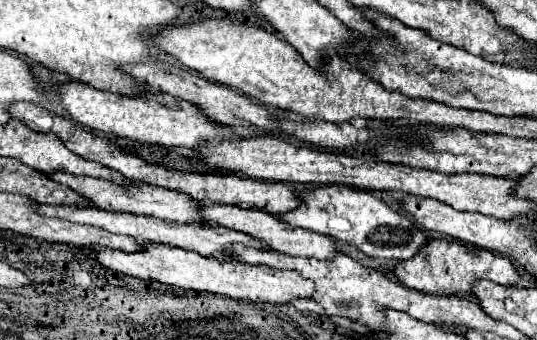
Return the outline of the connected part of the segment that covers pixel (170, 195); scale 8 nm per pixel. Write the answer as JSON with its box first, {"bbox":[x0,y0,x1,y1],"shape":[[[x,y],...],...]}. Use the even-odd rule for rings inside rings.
{"bbox":[51,174,205,224],"shape":[[[51,174],[51,180],[57,180],[59,184],[67,184],[69,188],[73,188],[79,194],[83,194],[97,208],[103,208],[103,210],[127,212],[127,214],[141,214],[141,216],[153,216],[153,218],[171,220],[171,222],[177,222],[177,224],[191,224],[191,222],[203,224],[205,222],[203,220],[203,214],[201,214],[199,200],[195,200],[189,194],[179,192],[179,190],[167,190],[167,188],[143,184],[139,180],[135,180],[135,188],[133,190],[123,190],[121,186],[115,186],[115,182],[97,180],[97,178],[75,178],[71,174]]]}

